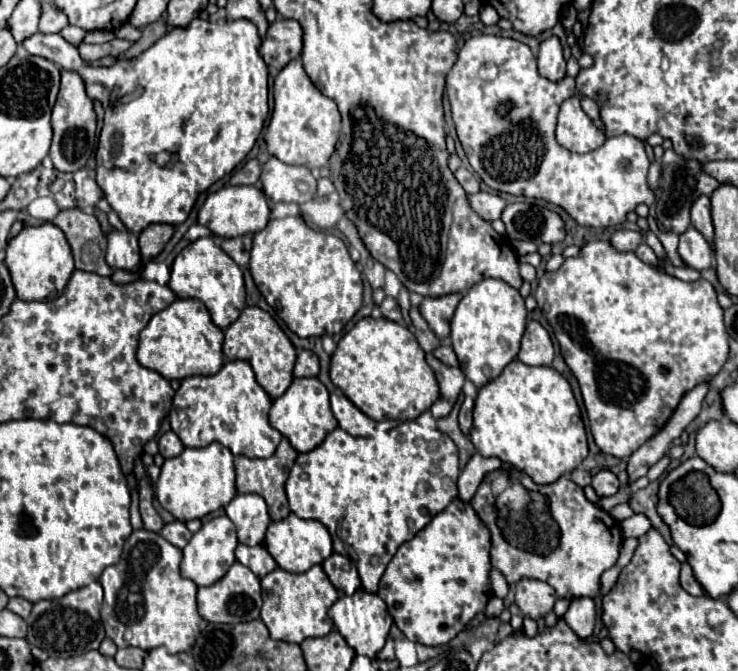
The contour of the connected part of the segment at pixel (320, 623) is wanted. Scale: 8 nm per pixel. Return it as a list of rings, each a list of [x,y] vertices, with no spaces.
[[[313,565],[305,573],[289,573],[277,567],[269,575],[261,577],[261,589],[263,589],[261,619],[267,625],[271,639],[301,643],[309,637],[323,637],[333,629],[329,627],[329,623],[333,621],[327,615],[327,611],[337,601],[339,593],[325,575],[325,571],[321,569],[321,565]]]

